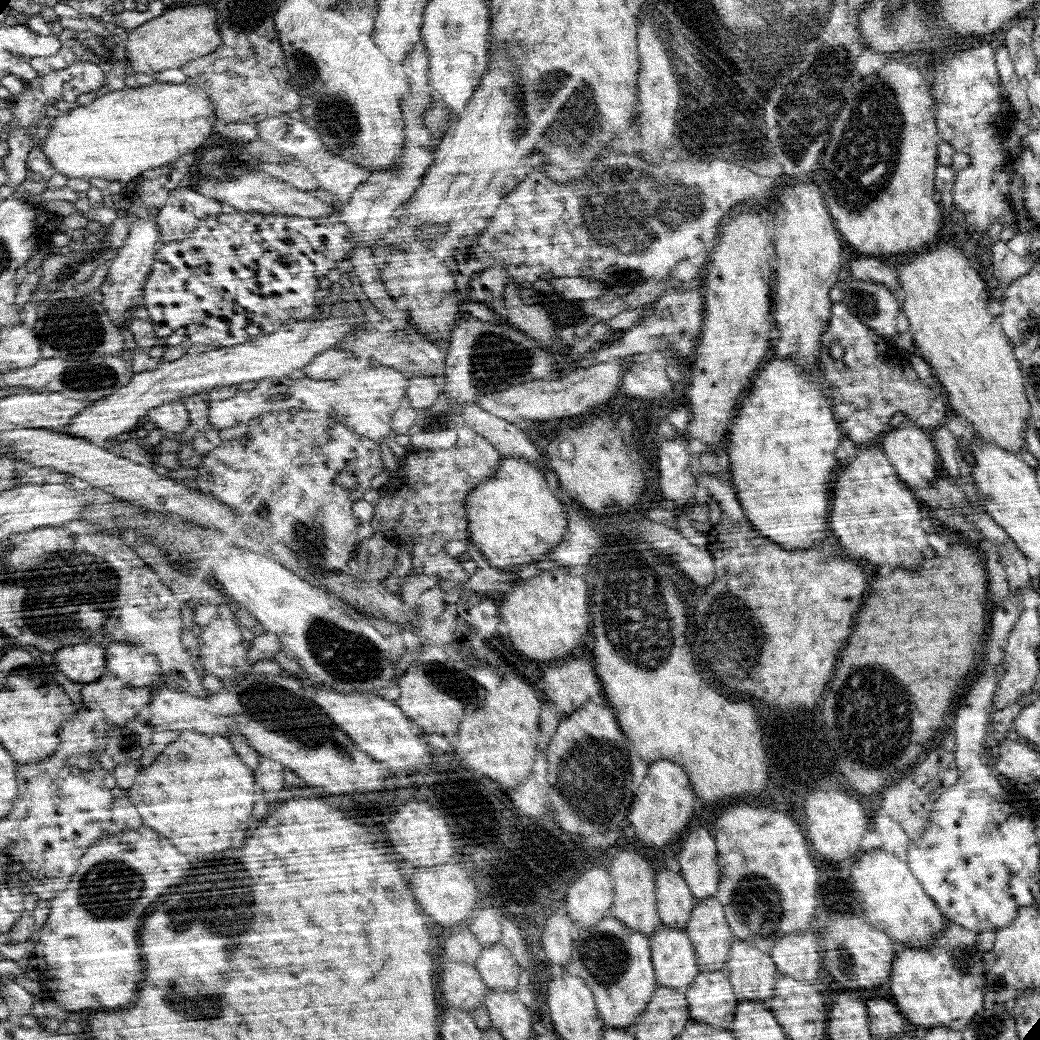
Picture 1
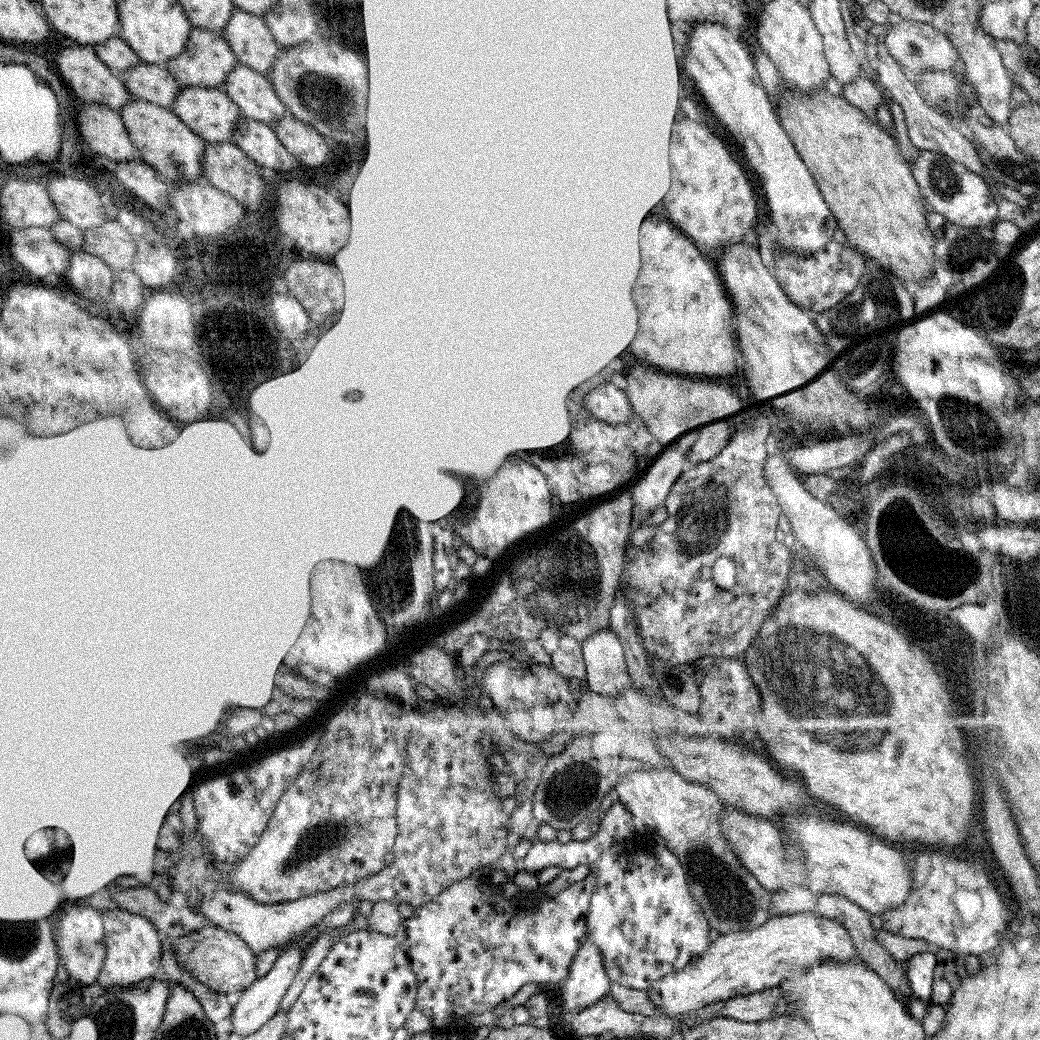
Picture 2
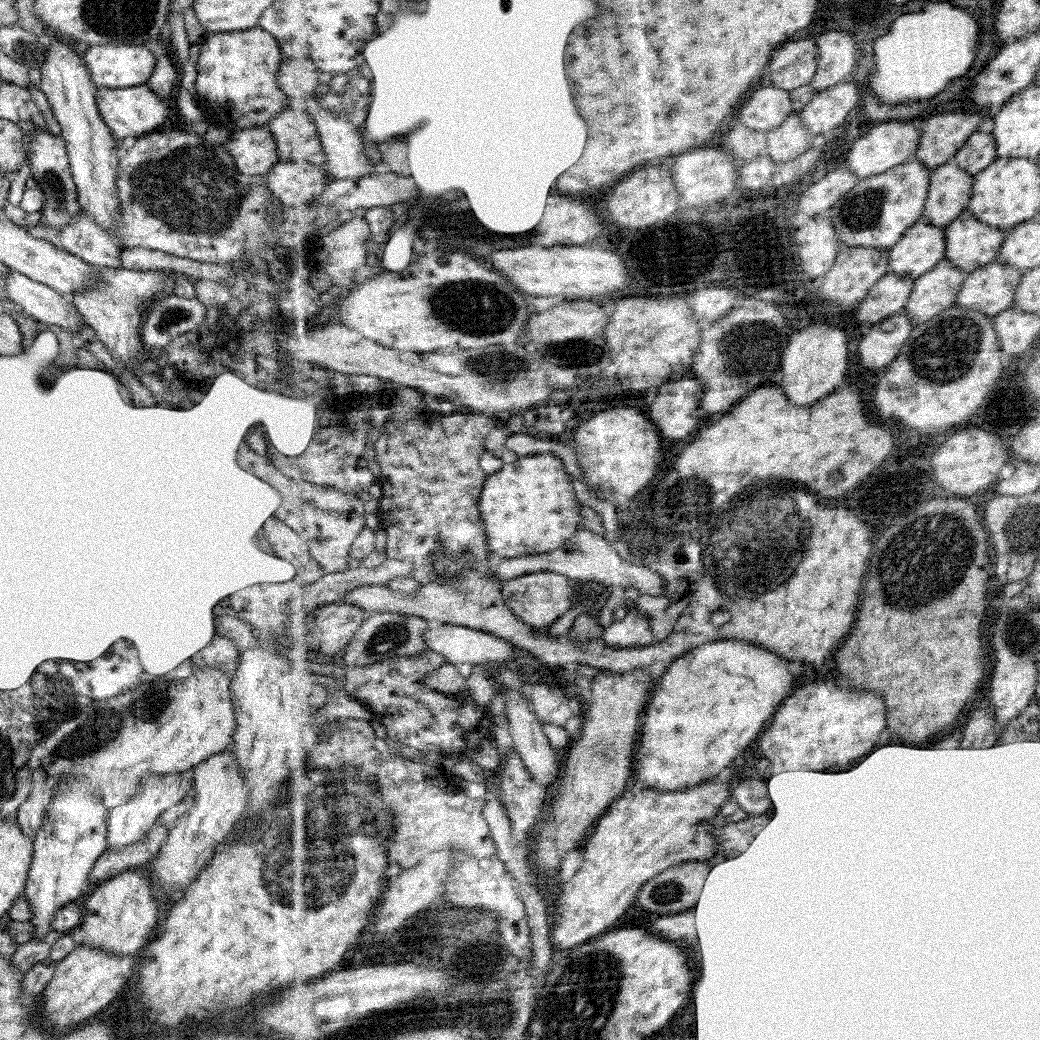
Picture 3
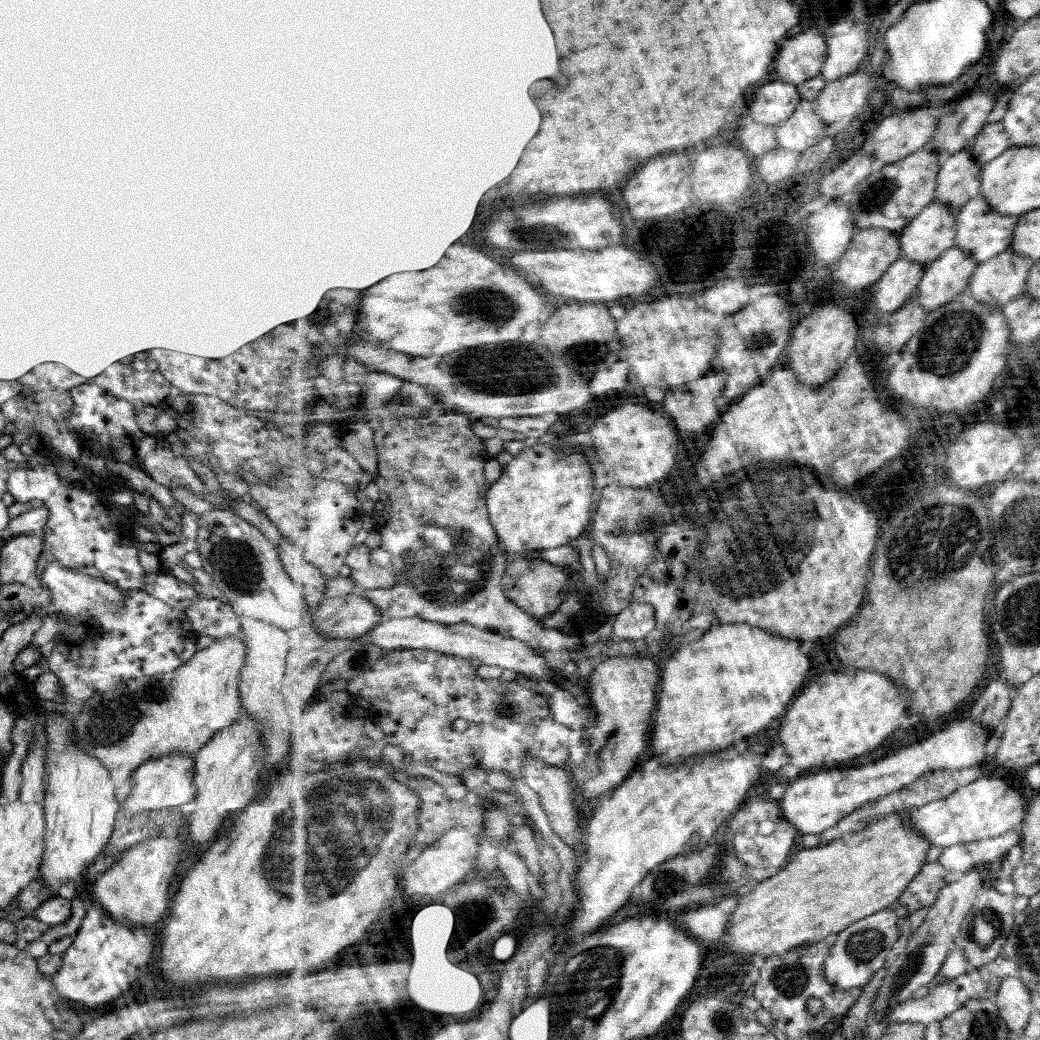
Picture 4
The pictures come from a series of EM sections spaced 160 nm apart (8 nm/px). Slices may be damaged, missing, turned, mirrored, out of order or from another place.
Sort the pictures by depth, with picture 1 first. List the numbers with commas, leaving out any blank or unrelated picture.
1, 3, 4, 2

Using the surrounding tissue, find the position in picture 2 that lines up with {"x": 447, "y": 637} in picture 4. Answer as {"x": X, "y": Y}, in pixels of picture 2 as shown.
{"x": 629, "y": 573}

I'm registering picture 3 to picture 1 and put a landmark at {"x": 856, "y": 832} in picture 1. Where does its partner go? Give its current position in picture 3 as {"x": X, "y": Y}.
{"x": 977, "y": 475}

